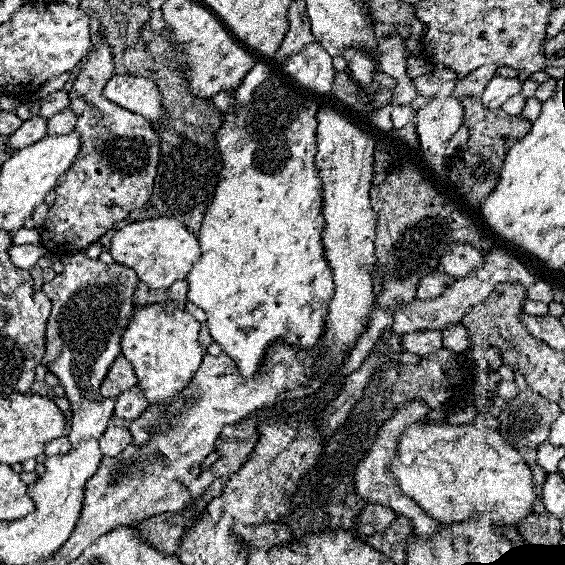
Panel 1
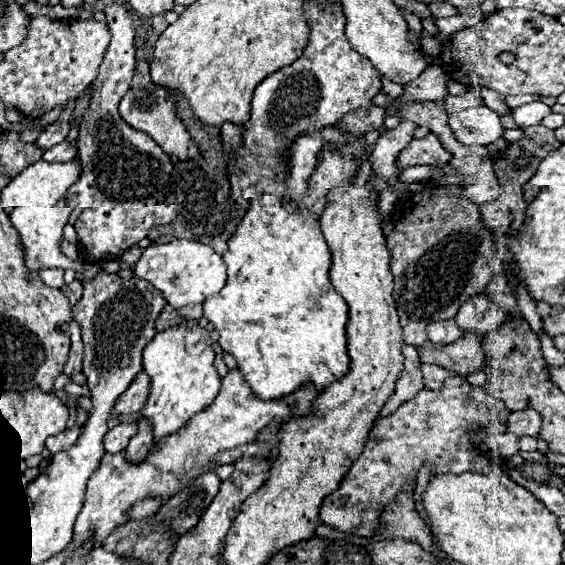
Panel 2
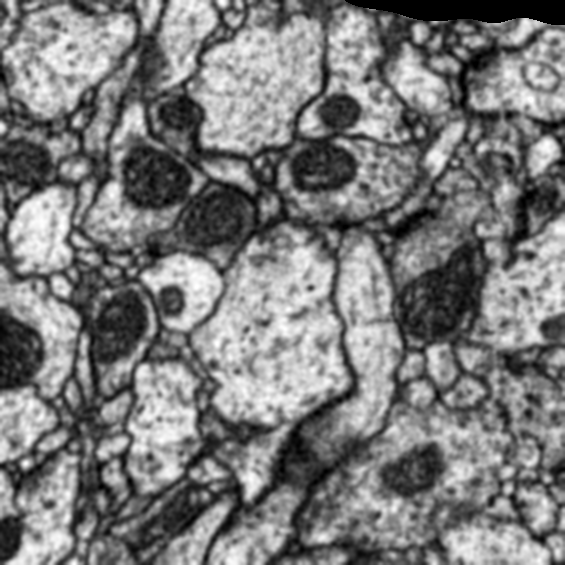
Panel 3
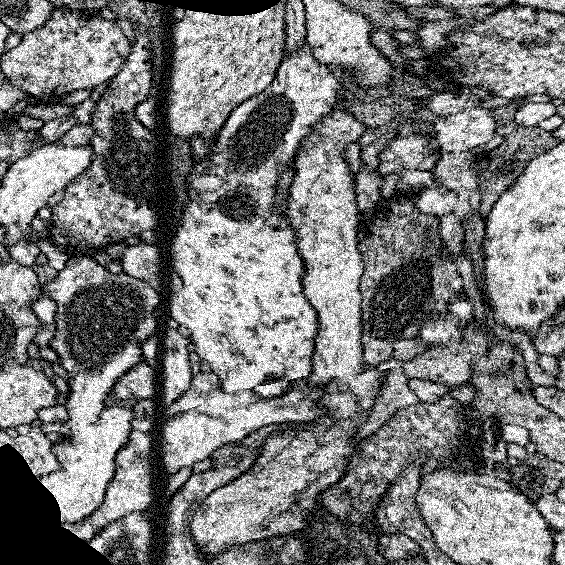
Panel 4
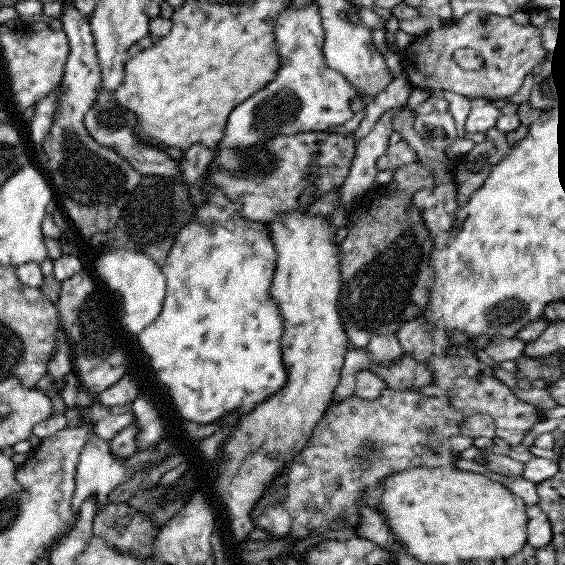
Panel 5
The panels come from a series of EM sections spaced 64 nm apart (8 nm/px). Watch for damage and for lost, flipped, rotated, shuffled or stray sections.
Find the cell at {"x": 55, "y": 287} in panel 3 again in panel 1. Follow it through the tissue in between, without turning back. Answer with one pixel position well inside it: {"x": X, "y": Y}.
{"x": 26, "y": 257}

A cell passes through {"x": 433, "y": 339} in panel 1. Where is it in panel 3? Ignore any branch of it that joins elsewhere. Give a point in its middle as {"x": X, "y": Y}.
{"x": 420, "y": 393}

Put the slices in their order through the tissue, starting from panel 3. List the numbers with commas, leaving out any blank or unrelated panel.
3, 5, 2, 4, 1

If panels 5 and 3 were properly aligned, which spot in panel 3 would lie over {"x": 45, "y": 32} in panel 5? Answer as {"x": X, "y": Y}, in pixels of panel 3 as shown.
{"x": 110, "y": 17}

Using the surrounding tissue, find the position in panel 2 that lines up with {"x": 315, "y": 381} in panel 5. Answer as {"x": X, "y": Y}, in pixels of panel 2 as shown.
{"x": 380, "y": 371}

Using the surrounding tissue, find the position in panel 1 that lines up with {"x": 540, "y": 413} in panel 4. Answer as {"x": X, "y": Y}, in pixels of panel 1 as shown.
{"x": 536, "y": 347}

